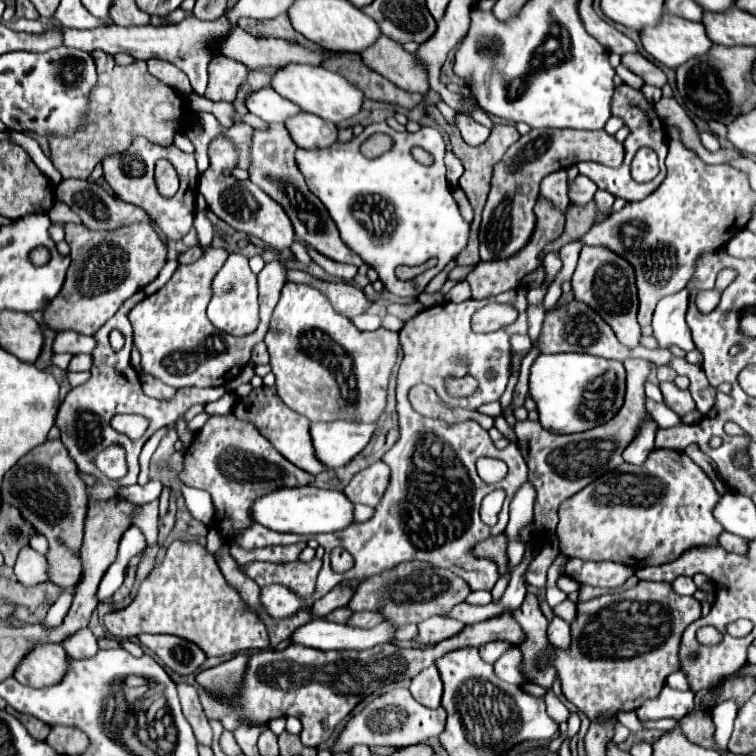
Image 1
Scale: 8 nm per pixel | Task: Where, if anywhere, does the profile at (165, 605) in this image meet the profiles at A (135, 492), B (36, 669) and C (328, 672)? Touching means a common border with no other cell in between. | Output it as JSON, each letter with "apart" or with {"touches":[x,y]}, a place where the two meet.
{"A":"apart","B":"apart","C":{"touches":[260,649]}}

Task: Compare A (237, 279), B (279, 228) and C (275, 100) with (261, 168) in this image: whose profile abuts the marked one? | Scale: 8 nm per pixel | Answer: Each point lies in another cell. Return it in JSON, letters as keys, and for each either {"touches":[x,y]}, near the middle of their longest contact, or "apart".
{"A":"apart","B":{"touches":[278,203]},"C":{"touches":[277,122]}}

